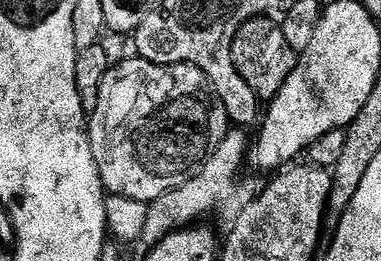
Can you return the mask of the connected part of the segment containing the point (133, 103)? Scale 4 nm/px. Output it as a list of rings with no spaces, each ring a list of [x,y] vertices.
[[[137,56],[122,62],[119,65],[112,65],[107,70],[105,79],[101,83],[101,91],[97,99],[97,111],[89,114],[89,132],[91,134],[91,146],[93,147],[93,159],[97,159],[97,171],[103,180],[103,188],[108,194],[124,196],[125,199],[139,200],[144,203],[156,201],[161,195],[181,187],[189,177],[195,176],[202,169],[203,164],[213,152],[213,146],[223,138],[225,126],[228,124],[227,112],[215,96],[210,81],[196,65],[158,65],[145,58]]]

